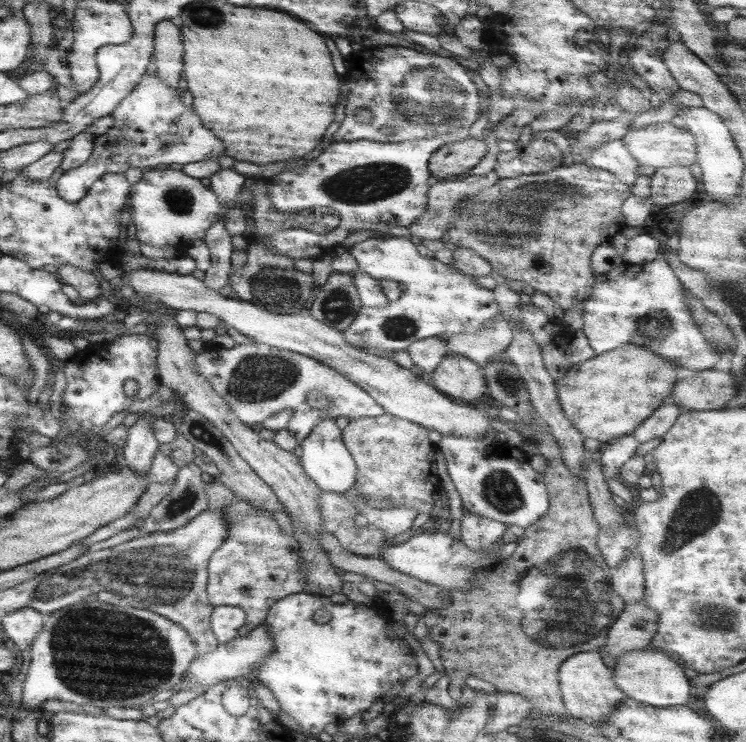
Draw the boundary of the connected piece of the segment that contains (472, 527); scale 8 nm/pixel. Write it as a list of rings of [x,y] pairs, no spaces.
[[[463,511],[460,518],[461,537],[459,541],[471,550],[487,550],[487,546],[500,540],[506,532],[502,522],[489,518],[479,518]]]

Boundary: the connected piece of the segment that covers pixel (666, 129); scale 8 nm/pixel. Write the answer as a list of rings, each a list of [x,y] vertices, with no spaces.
[[[676,121],[653,123],[635,130],[628,130],[621,138],[631,159],[637,166],[647,165],[651,168],[667,168],[667,166],[691,166],[695,164],[695,139]]]

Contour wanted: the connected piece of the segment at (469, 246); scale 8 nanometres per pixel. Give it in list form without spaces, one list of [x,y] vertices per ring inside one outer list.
[[[585,163],[561,164],[559,167],[551,168],[542,173],[519,174],[519,176],[515,176],[515,178],[497,178],[497,182],[495,182],[493,186],[489,186],[489,188],[485,190],[479,190],[475,196],[471,196],[471,198],[463,200],[458,206],[455,206],[455,213],[457,213],[457,216],[455,216],[455,220],[447,226],[447,230],[445,230],[446,234],[442,237],[442,240],[439,241],[443,243],[453,243],[457,248],[463,248],[477,254],[481,259],[487,260],[491,269],[505,278],[505,280],[522,281],[524,285],[530,286],[534,292],[545,294],[545,296],[551,298],[550,300],[555,302],[556,306],[559,306],[562,313],[565,313],[570,310],[574,304],[578,302],[583,303],[585,300],[588,300],[587,298],[589,298],[589,294],[591,294],[594,279],[597,276],[591,269],[591,254],[597,246],[610,242],[612,237],[620,233],[625,226],[620,208],[625,198],[630,194],[629,186],[625,186],[622,180],[615,178],[615,176],[606,170],[591,168],[585,165]]]

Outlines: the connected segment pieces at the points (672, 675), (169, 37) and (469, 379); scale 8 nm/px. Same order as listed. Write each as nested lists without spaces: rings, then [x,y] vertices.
[[[639,649],[625,652],[614,661],[611,668],[615,688],[623,691],[627,698],[633,698],[637,702],[654,706],[655,708],[667,708],[685,704],[689,700],[689,680],[685,677],[682,668],[671,657],[652,649]]]
[[[161,20],[153,30],[153,62],[156,66],[155,75],[170,87],[175,87],[181,76],[182,36],[179,26],[170,20]]]
[[[447,353],[427,380],[438,392],[462,404],[477,400],[487,392],[480,368],[457,353]]]

